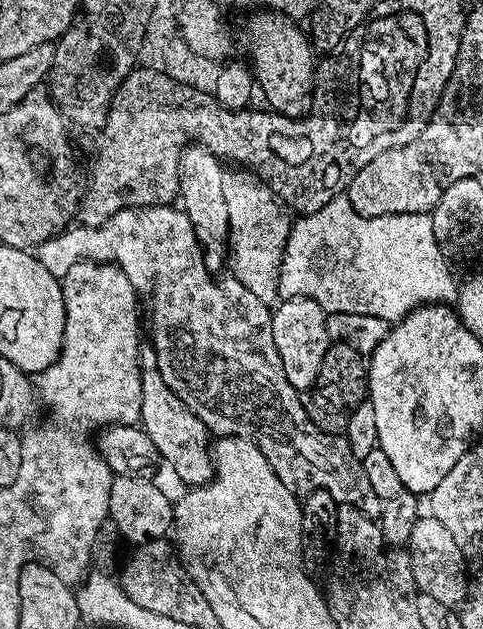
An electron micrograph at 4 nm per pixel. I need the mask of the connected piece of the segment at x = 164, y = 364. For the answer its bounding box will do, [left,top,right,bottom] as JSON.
[33,204,383,519]

